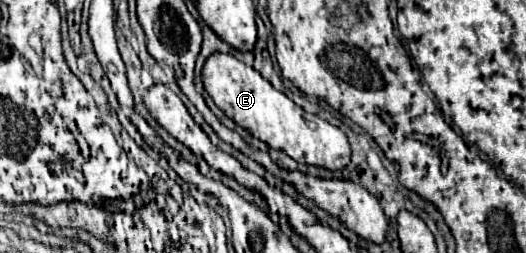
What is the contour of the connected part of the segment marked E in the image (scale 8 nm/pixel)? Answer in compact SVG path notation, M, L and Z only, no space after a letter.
M213 53L203 67L203 85L211 95L215 105L233 119L239 127L247 129L253 137L267 143L271 149L287 153L297 163L317 165L329 171L343 169L351 159L351 149L345 133L317 115L305 113L289 97L277 91L267 79L261 77L255 69L247 67L233 55Z

